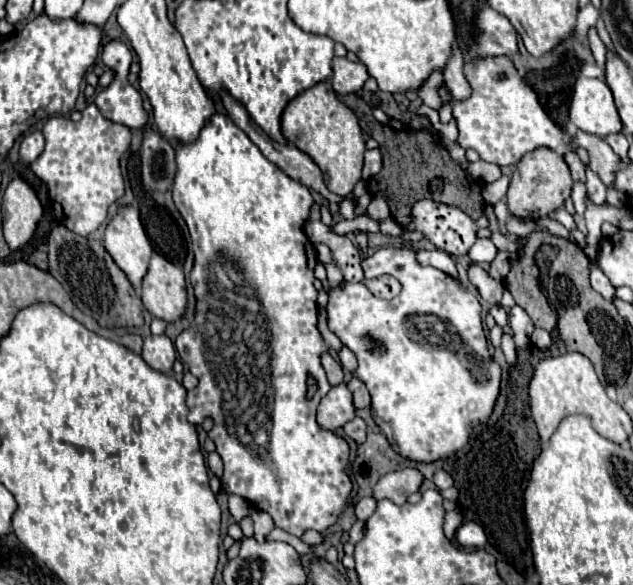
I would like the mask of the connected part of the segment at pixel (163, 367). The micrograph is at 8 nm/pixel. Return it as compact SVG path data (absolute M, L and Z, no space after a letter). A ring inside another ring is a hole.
M148 335L144 339L142 357L152 369L170 373L176 361L176 349L174 349L174 343L166 335Z

